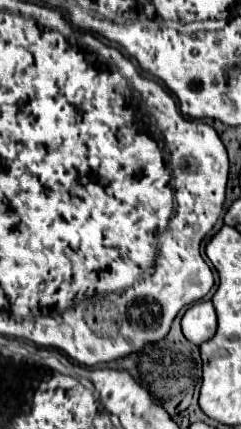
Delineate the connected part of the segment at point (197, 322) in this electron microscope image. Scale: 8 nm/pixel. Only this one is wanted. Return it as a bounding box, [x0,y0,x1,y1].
[183,301,217,345]

